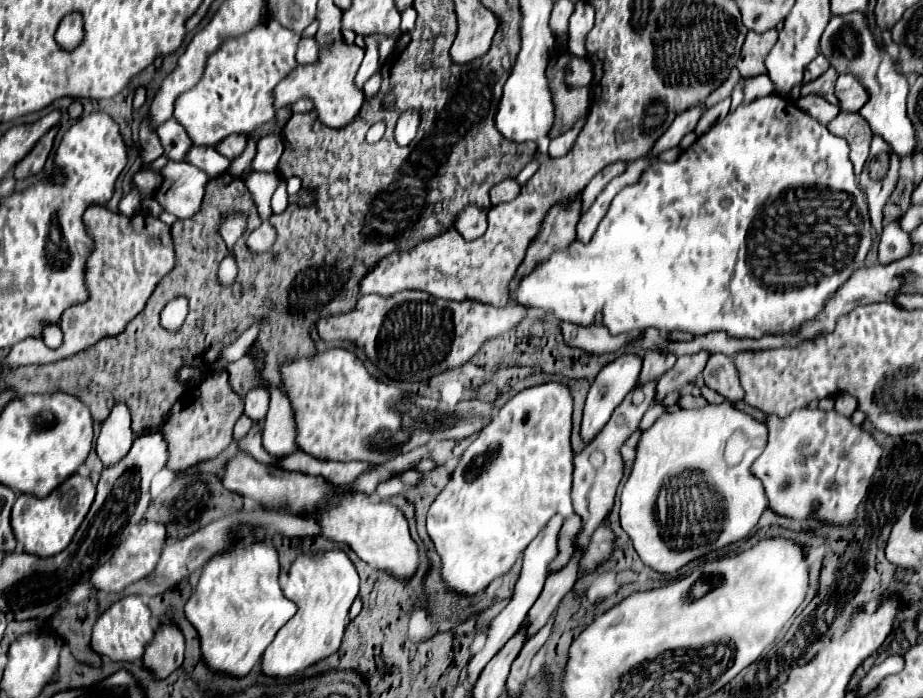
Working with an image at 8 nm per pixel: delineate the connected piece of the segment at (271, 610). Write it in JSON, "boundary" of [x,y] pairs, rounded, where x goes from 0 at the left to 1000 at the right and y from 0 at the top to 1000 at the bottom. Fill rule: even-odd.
{"boundary":[[[259,752],[250,769],[250,778],[239,792],[233,792],[220,812],[218,830],[200,867],[203,887],[211,895],[218,910],[218,933],[222,950],[233,961],[250,967],[268,967],[274,953],[283,944],[289,924],[298,915],[300,904],[320,881],[322,867],[304,850],[300,835],[302,824],[302,792],[294,775],[281,775],[274,752]]]}

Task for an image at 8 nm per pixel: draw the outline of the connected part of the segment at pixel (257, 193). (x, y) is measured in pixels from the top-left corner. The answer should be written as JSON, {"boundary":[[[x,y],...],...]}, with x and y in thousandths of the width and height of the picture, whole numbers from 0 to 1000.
{"boundary":[[[272,238],[269,239],[265,245],[268,248],[263,248],[261,256],[263,256],[263,262],[268,265],[268,271],[274,279],[281,311],[285,317],[289,317],[291,308],[294,308],[294,279],[296,279],[296,274],[300,268],[302,251],[300,248],[276,248],[276,245],[272,244]]]}

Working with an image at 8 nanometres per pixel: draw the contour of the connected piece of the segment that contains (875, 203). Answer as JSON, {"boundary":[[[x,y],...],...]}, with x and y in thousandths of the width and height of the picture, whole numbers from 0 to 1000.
{"boundary":[[[970,219],[963,225],[963,245],[961,245],[961,251],[954,256],[954,259],[941,259],[941,256],[937,256],[937,259],[933,259],[937,268],[939,268],[939,288],[941,288],[941,308],[944,308],[944,319],[946,319],[946,328],[948,328],[948,337],[954,337],[954,328],[957,328],[957,322],[954,322],[954,314],[957,314],[957,297],[959,297],[959,291],[961,291],[961,285],[965,282],[965,277],[967,277],[967,271],[970,271],[970,265],[972,265],[972,256],[974,256],[974,251],[972,251],[972,245],[974,245],[974,225],[970,225]]]}

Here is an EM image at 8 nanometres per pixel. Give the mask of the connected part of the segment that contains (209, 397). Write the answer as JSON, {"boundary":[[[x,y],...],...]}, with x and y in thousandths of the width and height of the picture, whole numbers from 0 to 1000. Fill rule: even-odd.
{"boundary":[[[237,532],[229,540],[224,540],[216,554],[205,560],[198,572],[194,572],[181,603],[177,606],[177,626],[181,632],[181,669],[187,675],[198,675],[213,660],[231,658],[235,655],[246,638],[252,632],[252,612],[255,603],[263,595],[263,572],[250,557],[246,546],[246,534]],[[187,600],[187,612],[185,612]]]}

